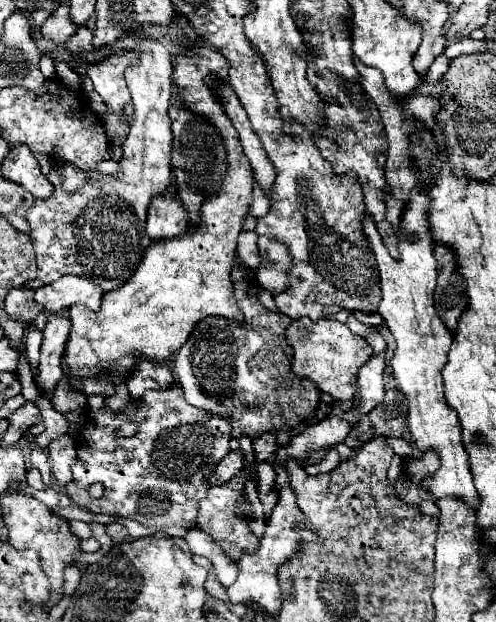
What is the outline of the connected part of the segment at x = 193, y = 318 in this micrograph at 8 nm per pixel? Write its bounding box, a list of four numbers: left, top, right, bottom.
[65,39,253,397]

